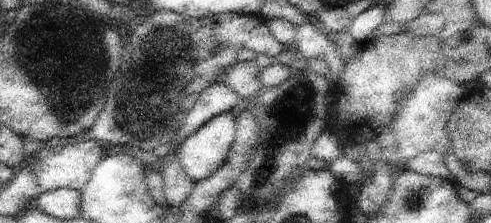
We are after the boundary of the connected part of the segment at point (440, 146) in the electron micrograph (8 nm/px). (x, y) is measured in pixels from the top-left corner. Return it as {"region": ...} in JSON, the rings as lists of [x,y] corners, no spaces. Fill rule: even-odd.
{"region":[[[441,73],[424,74],[419,82],[407,91],[399,102],[391,129],[394,132],[399,149],[399,164],[407,165],[408,161],[420,152],[438,152],[443,156],[451,150],[447,123],[456,104],[465,93],[463,86],[445,78]]]}

